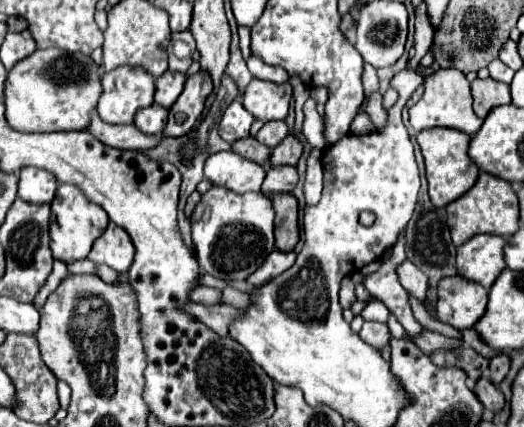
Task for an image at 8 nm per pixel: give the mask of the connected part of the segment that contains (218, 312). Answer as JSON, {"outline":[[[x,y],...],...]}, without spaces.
{"outline":[[[192,301],[184,303],[182,311],[188,313],[190,317],[194,317],[196,321],[204,323],[208,329],[212,329],[220,337],[228,335],[228,323],[230,323],[230,319],[234,319],[240,313],[240,311],[236,311],[230,305],[210,305],[208,307],[208,305],[192,303]]]}

